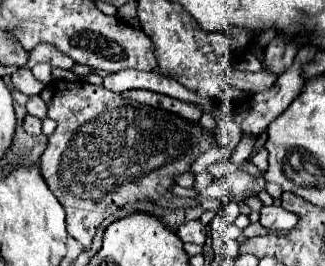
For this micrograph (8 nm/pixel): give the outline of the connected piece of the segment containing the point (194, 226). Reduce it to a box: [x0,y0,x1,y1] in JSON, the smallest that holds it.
[178,219,206,245]

